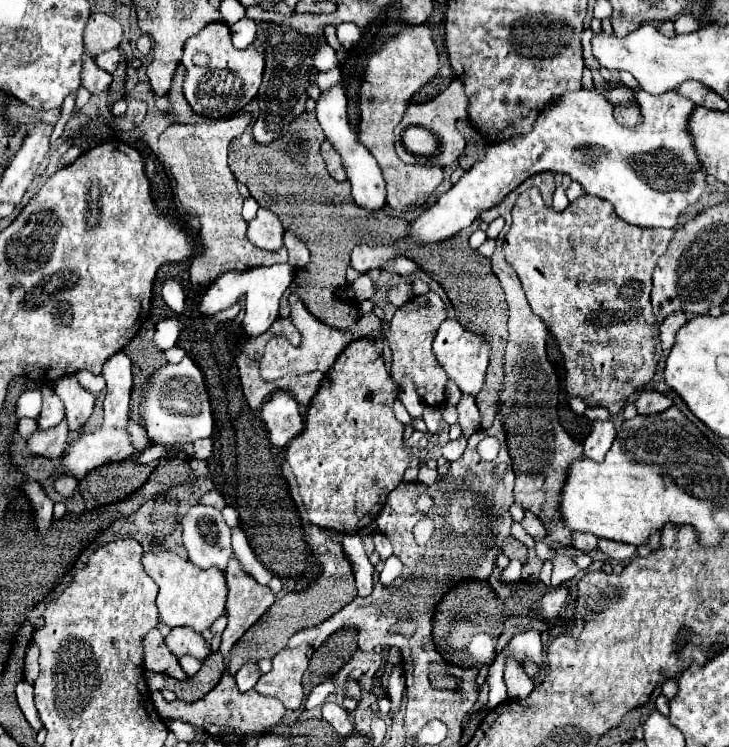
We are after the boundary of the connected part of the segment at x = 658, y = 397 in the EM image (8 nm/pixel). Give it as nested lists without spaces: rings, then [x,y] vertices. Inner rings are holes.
[[[643,391],[635,403],[637,413],[639,415],[653,415],[653,413],[661,413],[665,409],[669,409],[673,405],[671,397],[665,397],[661,393],[655,391]]]

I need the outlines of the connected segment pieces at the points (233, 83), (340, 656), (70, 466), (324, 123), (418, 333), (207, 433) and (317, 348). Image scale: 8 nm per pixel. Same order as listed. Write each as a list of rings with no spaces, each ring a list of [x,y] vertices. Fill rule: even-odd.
[[[209,23],[205,29],[201,29],[195,37],[191,37],[185,45],[185,55],[183,55],[183,65],[187,69],[187,79],[183,85],[185,97],[193,111],[197,115],[209,117],[209,119],[227,119],[237,115],[259,91],[263,69],[265,69],[265,59],[263,55],[249,45],[247,49],[239,51],[231,43],[231,33],[227,25],[221,23]],[[203,53],[209,57],[207,65],[197,65],[195,55]],[[217,89],[227,89],[231,91],[231,99],[227,103],[217,103]]]
[[[341,629],[329,637],[311,657],[309,669],[303,675],[304,703],[311,689],[335,675],[357,651],[357,629]]]
[[[121,351],[115,353],[113,357],[109,357],[103,365],[103,377],[107,381],[107,389],[105,389],[105,399],[103,399],[103,425],[91,433],[81,433],[77,439],[71,441],[71,445],[67,447],[61,465],[55,469],[57,475],[69,475],[77,481],[81,481],[89,471],[105,465],[105,463],[113,463],[113,461],[125,461],[131,459],[135,455],[135,447],[129,439],[127,433],[127,423],[129,423],[129,401],[131,401],[131,389],[133,389],[133,363],[131,359]]]
[[[337,83],[333,87],[329,87],[327,91],[321,91],[321,97],[317,99],[317,119],[325,131],[325,137],[333,143],[333,147],[341,153],[343,159],[343,167],[347,171],[349,183],[351,183],[351,195],[353,201],[371,211],[371,209],[383,209],[387,205],[385,201],[385,181],[381,177],[381,169],[375,161],[375,157],[371,157],[371,153],[357,141],[355,131],[349,127],[347,121],[347,97],[345,97],[345,83]]]
[[[429,291],[427,295],[413,297],[403,307],[399,307],[395,311],[391,327],[385,335],[389,345],[391,345],[391,351],[393,351],[393,365],[391,365],[393,379],[399,383],[401,373],[409,373],[415,381],[419,397],[431,407],[445,403],[447,375],[443,371],[443,367],[439,363],[435,363],[435,357],[433,357],[433,351],[431,351],[431,343],[435,339],[435,333],[445,319],[447,319],[447,311],[445,311],[445,305],[443,305],[441,297],[435,295],[433,291]]]
[[[185,357],[177,365],[163,365],[143,387],[143,419],[141,427],[147,431],[151,443],[193,443],[203,437],[211,437],[215,419],[211,413],[211,403],[203,383],[199,367]]]
[[[295,293],[289,297],[289,303],[291,303],[291,321],[301,331],[303,341],[299,347],[295,347],[295,351],[293,351],[293,345],[283,337],[275,337],[267,343],[264,355],[261,357],[261,377],[265,381],[281,379],[283,375],[305,375],[311,371],[327,373],[327,369],[331,369],[331,365],[335,363],[335,357],[339,357],[339,353],[345,349],[345,345],[349,341],[353,341],[353,337],[347,337],[347,333],[325,329],[325,325],[321,321],[315,321],[315,317],[311,317],[311,313],[307,313],[305,305],[299,301],[299,297],[295,297]]]

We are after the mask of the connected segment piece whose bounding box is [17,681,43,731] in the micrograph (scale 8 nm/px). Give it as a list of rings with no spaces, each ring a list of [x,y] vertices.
[[[21,681],[17,683],[17,703],[25,715],[25,719],[29,721],[29,725],[35,729],[35,731],[41,731],[43,725],[41,725],[41,719],[37,715],[37,709],[35,709],[35,703],[33,703],[33,685],[27,683],[27,681]]]

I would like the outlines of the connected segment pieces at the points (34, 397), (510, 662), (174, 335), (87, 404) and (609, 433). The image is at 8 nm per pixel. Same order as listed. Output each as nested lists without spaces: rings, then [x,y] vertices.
[[[23,391],[17,399],[17,405],[15,405],[15,415],[17,419],[23,419],[23,417],[31,417],[31,419],[37,419],[39,417],[39,409],[41,409],[41,397],[39,397],[39,391]]]
[[[507,655],[507,659],[505,659],[505,675],[503,675],[503,679],[505,679],[505,685],[507,685],[507,695],[513,697],[513,699],[529,697],[529,693],[535,687],[535,683],[523,671],[519,659],[515,659],[513,655]]]
[[[177,317],[163,319],[161,323],[155,325],[155,345],[163,351],[173,347],[177,343],[181,331],[183,331],[183,321],[181,319],[177,319]]]
[[[71,375],[63,377],[57,385],[55,385],[55,393],[59,393],[65,411],[67,411],[67,423],[69,429],[81,429],[81,425],[87,423],[93,405],[95,405],[95,395],[89,393],[87,389],[83,389],[79,385],[79,381]]]
[[[609,419],[607,421],[593,421],[591,433],[589,433],[587,441],[583,443],[585,457],[601,463],[605,459],[605,453],[611,449],[613,439],[615,439],[615,427]]]

